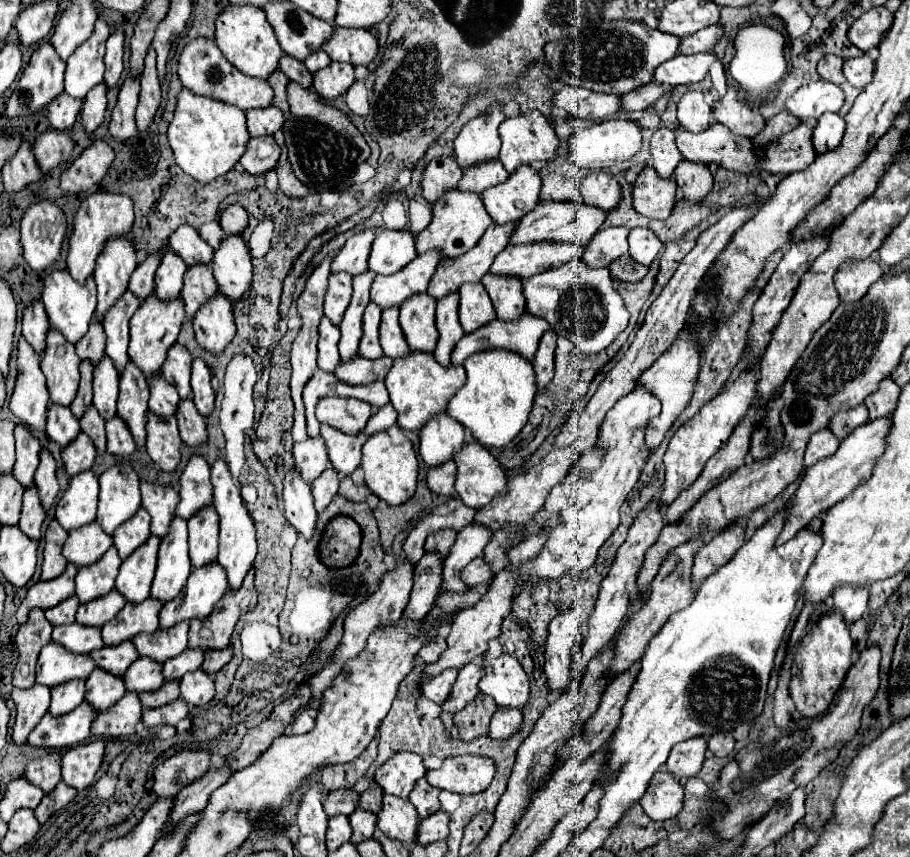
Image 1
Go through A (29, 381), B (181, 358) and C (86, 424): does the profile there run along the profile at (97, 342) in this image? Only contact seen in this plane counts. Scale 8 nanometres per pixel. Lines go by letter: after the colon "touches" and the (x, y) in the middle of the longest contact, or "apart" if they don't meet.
A: apart
B: apart
C: apart

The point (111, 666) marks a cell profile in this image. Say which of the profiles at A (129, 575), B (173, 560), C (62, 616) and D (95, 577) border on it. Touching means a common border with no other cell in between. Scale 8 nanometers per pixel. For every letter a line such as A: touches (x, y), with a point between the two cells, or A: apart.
A: apart
B: apart
C: apart
D: apart

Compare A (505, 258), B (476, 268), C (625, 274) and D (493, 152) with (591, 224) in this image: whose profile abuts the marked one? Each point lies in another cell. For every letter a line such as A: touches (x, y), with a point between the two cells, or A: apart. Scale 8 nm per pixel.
A: touches (547, 242)
B: touches (511, 233)
C: apart
D: apart

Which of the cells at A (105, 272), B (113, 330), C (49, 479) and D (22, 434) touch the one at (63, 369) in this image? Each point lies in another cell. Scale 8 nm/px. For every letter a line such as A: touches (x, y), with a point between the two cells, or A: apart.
A: apart
B: apart
C: apart
D: apart

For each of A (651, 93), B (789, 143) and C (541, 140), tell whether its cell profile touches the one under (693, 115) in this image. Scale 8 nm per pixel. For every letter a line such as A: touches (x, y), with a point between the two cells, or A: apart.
A: apart
B: touches (694, 133)
C: apart

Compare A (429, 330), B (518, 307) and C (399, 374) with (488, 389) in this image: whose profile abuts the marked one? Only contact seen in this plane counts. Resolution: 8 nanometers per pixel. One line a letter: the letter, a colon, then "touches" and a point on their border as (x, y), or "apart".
A: apart
B: apart
C: touches (459, 388)

